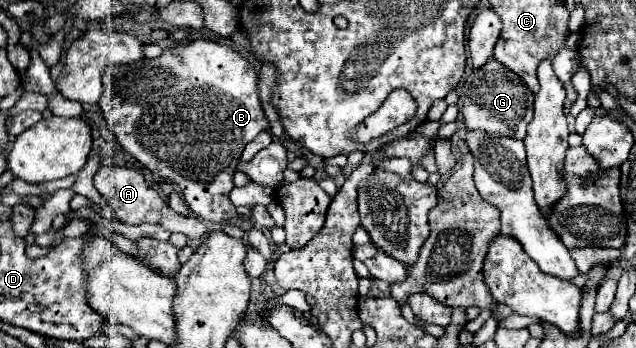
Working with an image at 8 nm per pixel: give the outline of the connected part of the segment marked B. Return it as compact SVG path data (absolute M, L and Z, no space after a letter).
M194 40L168 48L154 60L144 58L124 66L110 66L104 74L106 92L98 105L120 146L156 176L178 184L188 208L198 218L219 224L228 221L242 230L250 230L252 224L238 218L228 194L234 188L232 176L244 146L268 128L268 118L258 98L258 80L256 68L230 46L212 40Z

